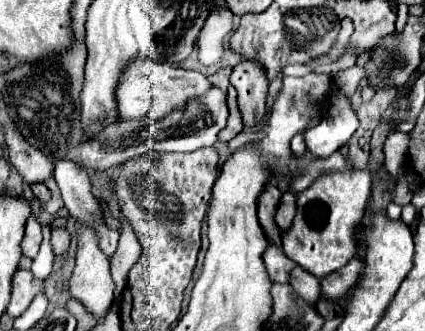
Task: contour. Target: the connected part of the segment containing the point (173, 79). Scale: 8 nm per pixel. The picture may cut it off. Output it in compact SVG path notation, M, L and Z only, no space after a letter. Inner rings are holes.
M135 58L131 60L131 64L127 64L127 68L123 68L123 76L119 78L119 88L115 88L115 100L119 104L119 114L121 118L143 118L143 116L151 116L151 118L165 118L167 114L175 112L175 110L183 110L187 100L197 96L197 94L203 94L207 88L209 88L209 80L201 74L201 72L195 72L195 70L183 70L179 66L173 66L173 64L159 64L155 60L141 60L141 58Z

